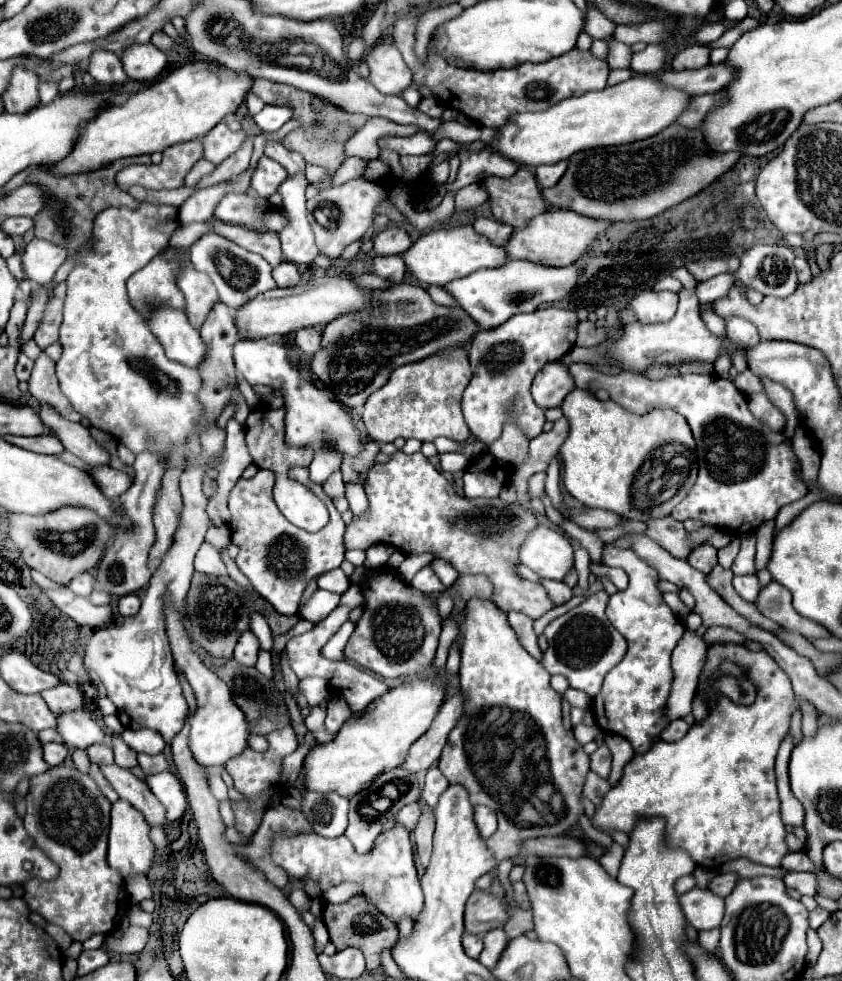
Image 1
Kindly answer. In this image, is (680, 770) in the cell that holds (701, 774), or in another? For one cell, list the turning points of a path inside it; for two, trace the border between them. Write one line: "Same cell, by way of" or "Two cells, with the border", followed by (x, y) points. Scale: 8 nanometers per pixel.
Same cell, by way of (690, 773)

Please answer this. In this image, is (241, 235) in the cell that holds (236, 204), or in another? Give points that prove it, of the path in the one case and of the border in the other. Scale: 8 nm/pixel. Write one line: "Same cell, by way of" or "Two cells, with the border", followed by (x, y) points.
Two cells, with the border (213, 219), (218, 219), (228, 224), (246, 226), (246, 228), (249, 228), (250, 230), (255, 230), (256, 232), (267, 231)

